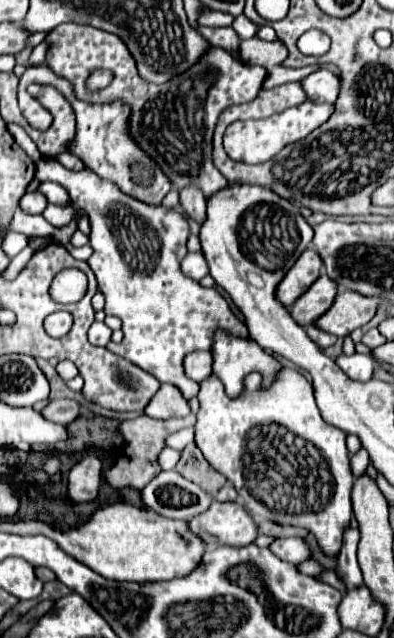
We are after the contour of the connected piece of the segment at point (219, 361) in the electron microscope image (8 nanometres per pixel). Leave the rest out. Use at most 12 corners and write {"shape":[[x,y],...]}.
{"shape":[[214,331],[214,373],[230,397],[244,375],[282,369],[256,341]]}

